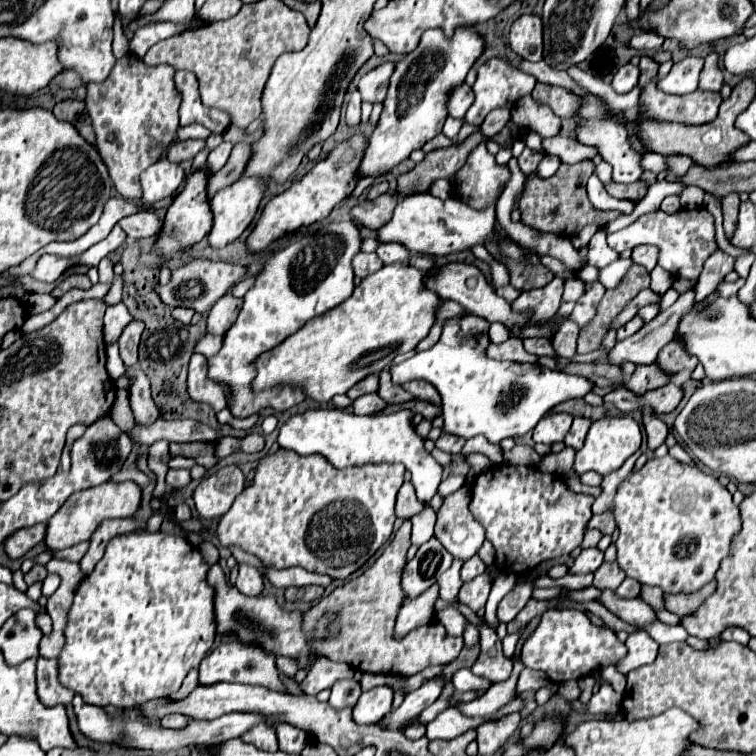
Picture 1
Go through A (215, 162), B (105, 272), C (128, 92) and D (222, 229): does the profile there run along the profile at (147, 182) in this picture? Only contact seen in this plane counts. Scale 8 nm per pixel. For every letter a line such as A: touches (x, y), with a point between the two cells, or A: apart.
A: apart
B: apart
C: touches (143, 172)
D: apart

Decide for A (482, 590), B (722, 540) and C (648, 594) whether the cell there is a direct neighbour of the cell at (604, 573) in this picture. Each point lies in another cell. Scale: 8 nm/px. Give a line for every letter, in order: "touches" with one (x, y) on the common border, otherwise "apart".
A: apart
B: touches (621, 568)
C: apart

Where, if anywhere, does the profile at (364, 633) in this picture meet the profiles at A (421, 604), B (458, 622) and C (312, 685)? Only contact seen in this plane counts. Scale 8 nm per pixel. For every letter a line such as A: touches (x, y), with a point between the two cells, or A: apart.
A: touches (411, 630)
B: touches (446, 629)
C: touches (339, 661)

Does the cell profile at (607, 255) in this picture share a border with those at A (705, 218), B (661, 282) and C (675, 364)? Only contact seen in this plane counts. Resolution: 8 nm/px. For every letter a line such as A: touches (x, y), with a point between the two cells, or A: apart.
A: touches (609, 246)
B: apart
C: apart

